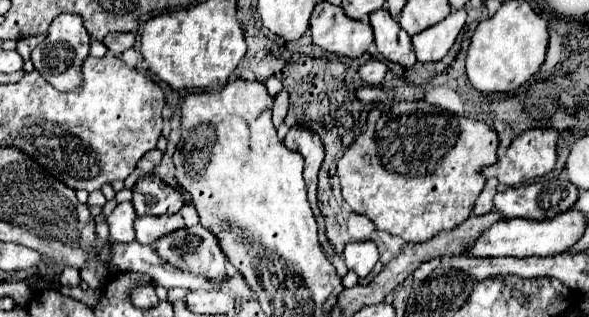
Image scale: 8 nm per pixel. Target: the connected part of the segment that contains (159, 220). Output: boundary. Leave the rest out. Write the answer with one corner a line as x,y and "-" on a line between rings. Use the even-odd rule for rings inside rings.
165,214
165,216
141,216
135,218
135,234
139,244
155,244
161,236
185,228
181,214

